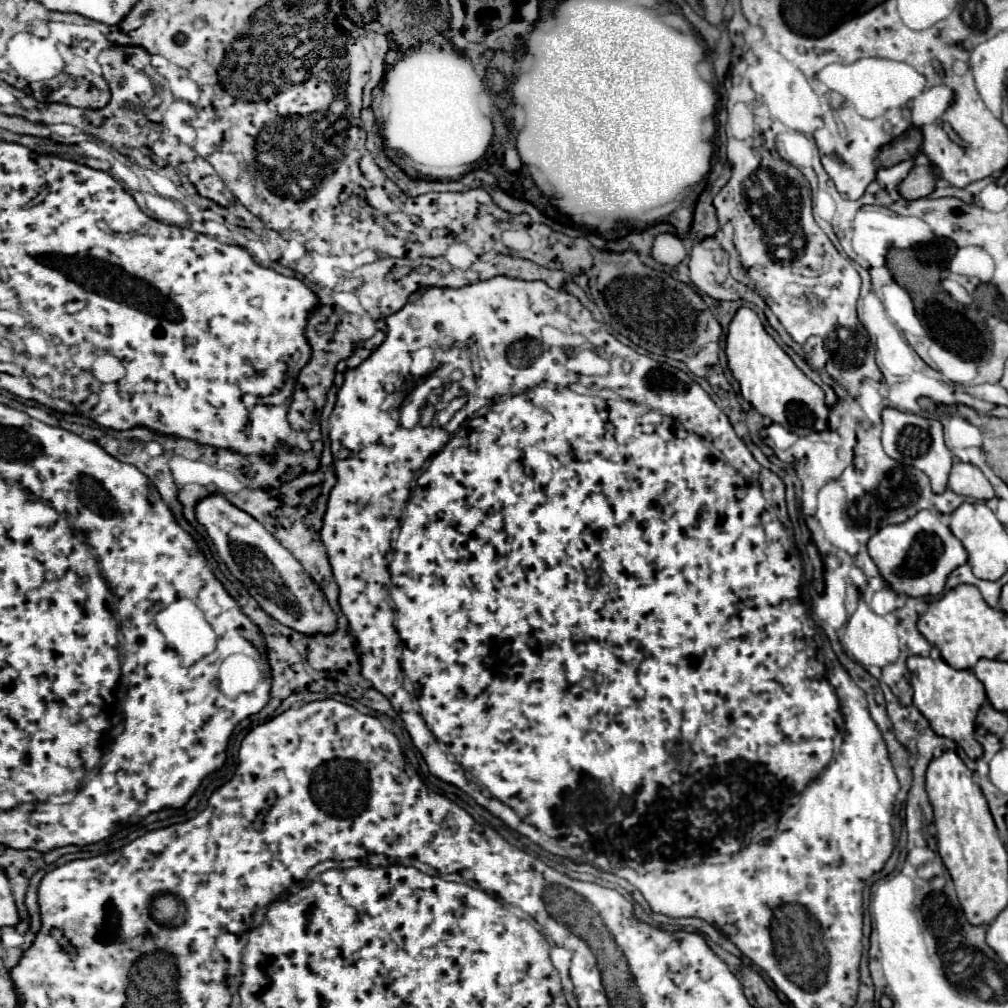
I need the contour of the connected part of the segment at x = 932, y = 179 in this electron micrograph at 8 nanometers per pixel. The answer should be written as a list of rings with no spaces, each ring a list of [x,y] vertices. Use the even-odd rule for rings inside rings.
[[[932,165],[914,167],[908,177],[900,183],[900,193],[904,199],[922,199],[928,197],[936,189],[938,175]]]

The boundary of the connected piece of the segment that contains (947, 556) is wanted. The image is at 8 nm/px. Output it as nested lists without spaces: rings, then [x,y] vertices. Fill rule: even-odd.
[[[920,511],[916,517],[900,525],[880,529],[874,537],[870,537],[868,553],[888,587],[906,597],[928,597],[942,593],[946,577],[968,559],[964,545],[952,535],[946,521],[932,511]]]

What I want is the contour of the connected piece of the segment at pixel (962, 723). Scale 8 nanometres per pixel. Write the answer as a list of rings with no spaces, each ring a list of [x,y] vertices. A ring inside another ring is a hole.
[[[908,657],[908,669],[910,669],[910,683],[914,689],[912,703],[920,709],[920,713],[928,719],[932,731],[936,735],[942,735],[946,739],[952,739],[958,743],[970,759],[982,757],[982,745],[974,739],[974,721],[976,713],[986,701],[984,685],[976,679],[976,675],[970,669],[956,671],[942,659],[930,659],[930,657]]]

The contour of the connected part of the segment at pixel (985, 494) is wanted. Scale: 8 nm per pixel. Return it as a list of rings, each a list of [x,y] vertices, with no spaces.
[[[956,463],[950,471],[948,487],[962,495],[976,501],[988,501],[994,497],[994,489],[988,483],[988,479],[982,475],[982,471],[970,463]]]

